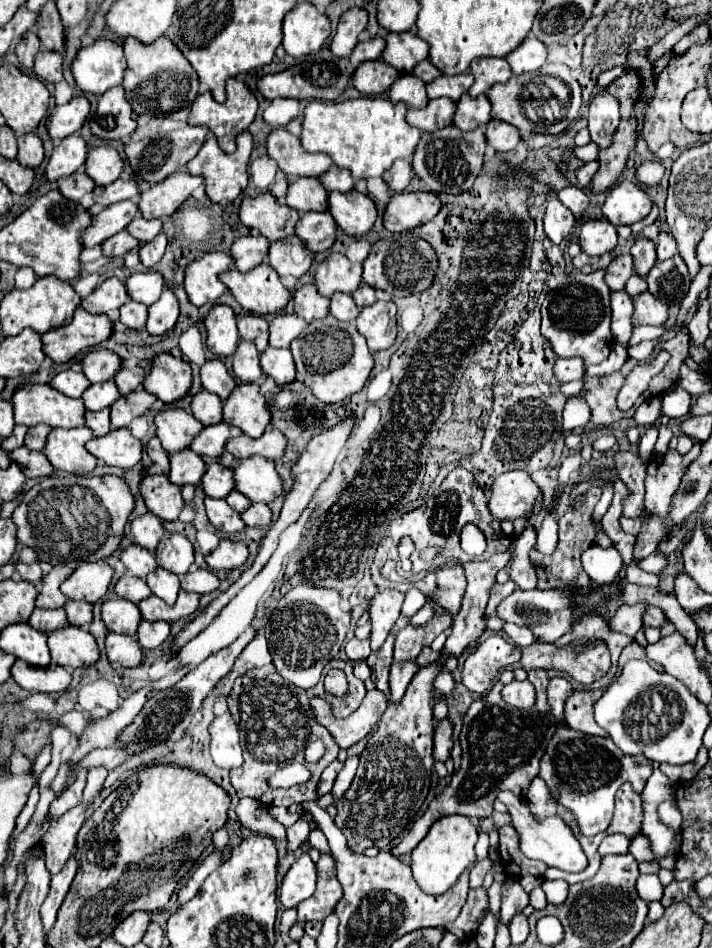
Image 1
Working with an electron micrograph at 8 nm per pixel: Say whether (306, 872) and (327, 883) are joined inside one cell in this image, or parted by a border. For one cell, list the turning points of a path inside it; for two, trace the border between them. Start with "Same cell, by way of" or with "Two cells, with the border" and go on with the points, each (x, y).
Two cells, with the border (297, 908), (297, 906), (302, 901), (305, 901), (306, 899), (308, 899), (308, 897), (311, 897), (314, 894), (314, 891), (316, 890), (316, 864)

